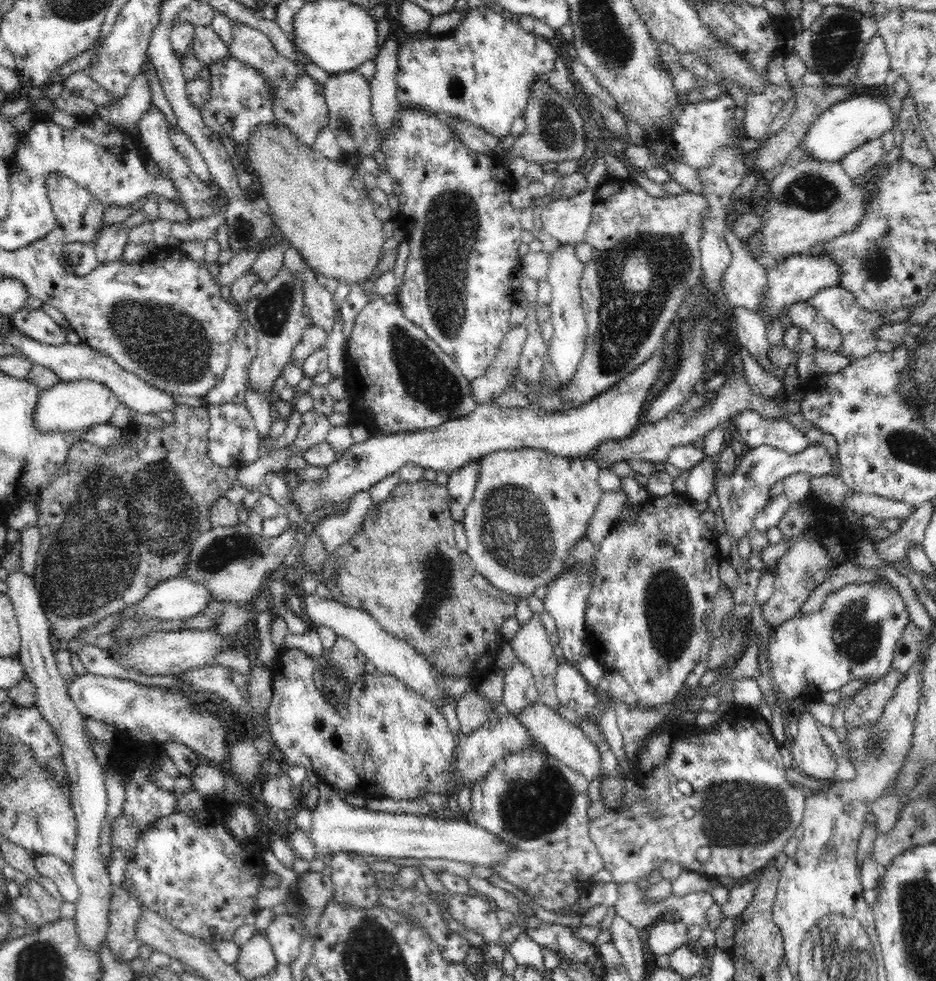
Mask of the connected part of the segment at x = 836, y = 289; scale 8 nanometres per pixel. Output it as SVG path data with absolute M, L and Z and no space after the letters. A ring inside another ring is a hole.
M840 285L822 288L812 298L808 298L808 302L813 304L816 312L824 316L826 320L837 328L838 332L841 332L842 342L839 353L842 356L854 361L878 351L876 347L876 344L878 344L876 332L884 326L884 321L888 318L887 314L879 314L878 312L871 312L871 310L861 308L856 303L854 294Z

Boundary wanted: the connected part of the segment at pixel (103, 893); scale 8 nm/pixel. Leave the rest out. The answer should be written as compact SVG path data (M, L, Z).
M21 568L12 572L6 578L5 583L8 585L7 596L12 599L20 627L21 648L18 657L23 663L28 678L36 687L35 705L56 733L58 746L61 746L63 765L68 773L70 797L77 824L75 859L72 868L80 891L78 902L75 904L74 916L78 937L84 947L94 949L99 954L102 943L107 938L110 885L112 884L98 851L100 828L106 818L106 806L108 806L108 796L104 785L104 767L100 765L92 749L90 741L92 734L86 726L85 716L74 704L68 694L64 679L58 672L54 657L55 642L51 638L51 628L34 578L28 577Z

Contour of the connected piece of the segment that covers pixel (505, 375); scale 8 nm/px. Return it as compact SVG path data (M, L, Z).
M524 323L509 327L509 331L504 335L498 347L494 362L482 376L470 381L476 406L492 401L492 395L502 394L507 382L511 379L513 370L519 364L526 339L527 332Z

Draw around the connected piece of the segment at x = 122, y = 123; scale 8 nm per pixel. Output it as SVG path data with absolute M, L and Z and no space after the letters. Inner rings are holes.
M146 72L136 76L136 79L126 90L126 96L116 102L114 106L103 105L97 108L95 114L106 122L113 122L128 133L131 133L134 124L137 124L142 116L153 105L151 89Z

